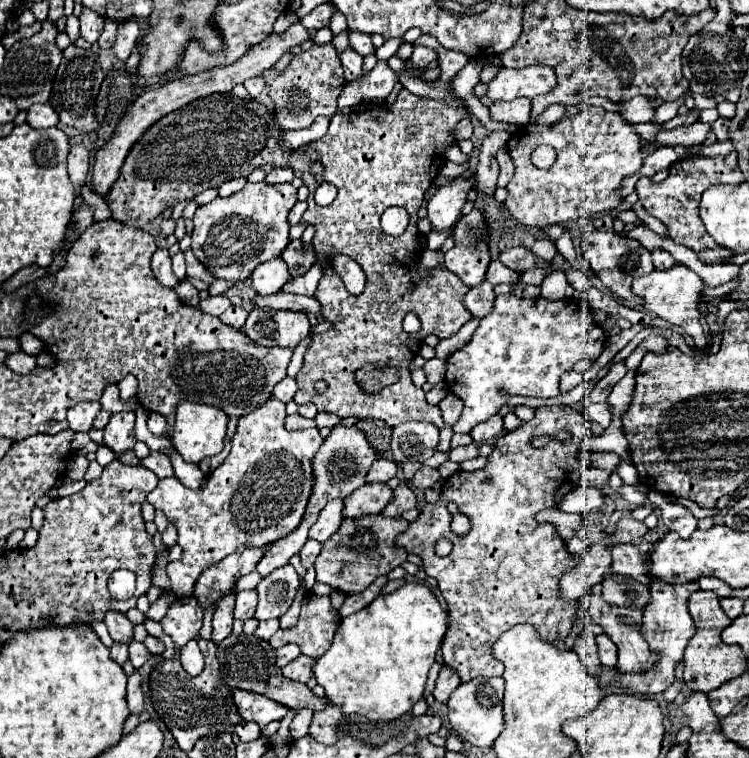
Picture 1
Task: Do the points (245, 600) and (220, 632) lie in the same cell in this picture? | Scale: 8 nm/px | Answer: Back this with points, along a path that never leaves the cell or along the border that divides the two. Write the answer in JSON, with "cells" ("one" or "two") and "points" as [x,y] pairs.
{"cells":"two","points":[[234,619],[233,616],[231,616],[231,610],[234,610],[237,592]]}

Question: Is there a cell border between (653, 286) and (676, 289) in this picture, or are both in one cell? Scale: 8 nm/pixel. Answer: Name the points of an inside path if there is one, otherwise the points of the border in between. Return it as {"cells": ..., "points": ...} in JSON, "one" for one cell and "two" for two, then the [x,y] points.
{"cells":"one","points":[[657,284]]}

